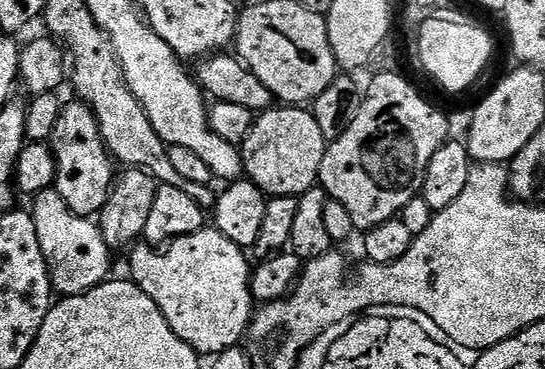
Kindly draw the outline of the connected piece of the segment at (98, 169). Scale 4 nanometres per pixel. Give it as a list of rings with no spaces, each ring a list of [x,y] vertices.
[[[67,103],[63,107],[60,118],[56,118],[56,130],[49,139],[58,167],[54,188],[76,215],[94,218],[108,202],[116,183],[116,164],[102,141],[100,126],[96,122],[94,112],[87,104],[73,103]]]

